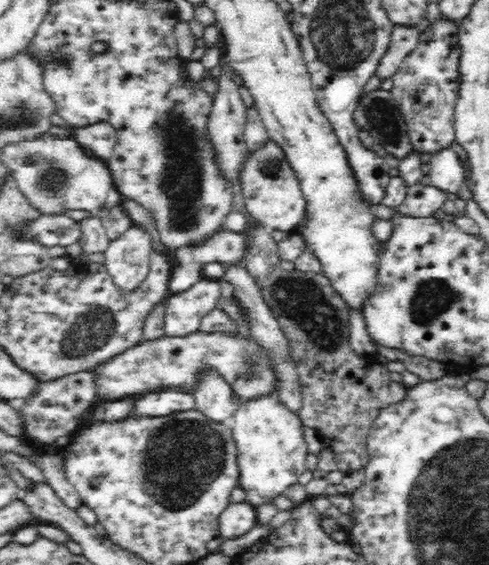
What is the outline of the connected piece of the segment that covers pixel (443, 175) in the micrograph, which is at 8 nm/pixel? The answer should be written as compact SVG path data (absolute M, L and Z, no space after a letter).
M444 148L431 155L428 175L432 181L431 186L450 194L450 197L456 196L465 178L462 160L451 148Z

